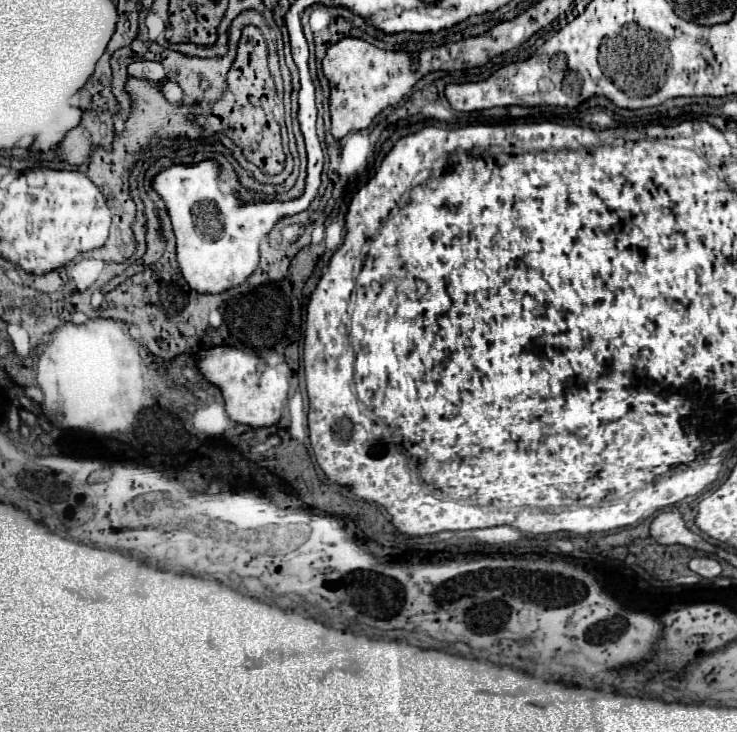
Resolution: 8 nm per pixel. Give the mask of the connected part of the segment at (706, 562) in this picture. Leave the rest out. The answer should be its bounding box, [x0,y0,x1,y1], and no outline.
[689,557,721,579]

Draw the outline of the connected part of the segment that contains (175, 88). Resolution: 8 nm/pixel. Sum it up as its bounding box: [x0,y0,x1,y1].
[163,85,183,103]

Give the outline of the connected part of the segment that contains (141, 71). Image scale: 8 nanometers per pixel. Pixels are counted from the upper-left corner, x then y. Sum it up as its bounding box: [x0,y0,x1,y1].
[127,61,167,81]

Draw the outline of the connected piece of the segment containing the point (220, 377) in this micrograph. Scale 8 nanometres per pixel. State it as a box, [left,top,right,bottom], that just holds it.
[197,345,289,427]

